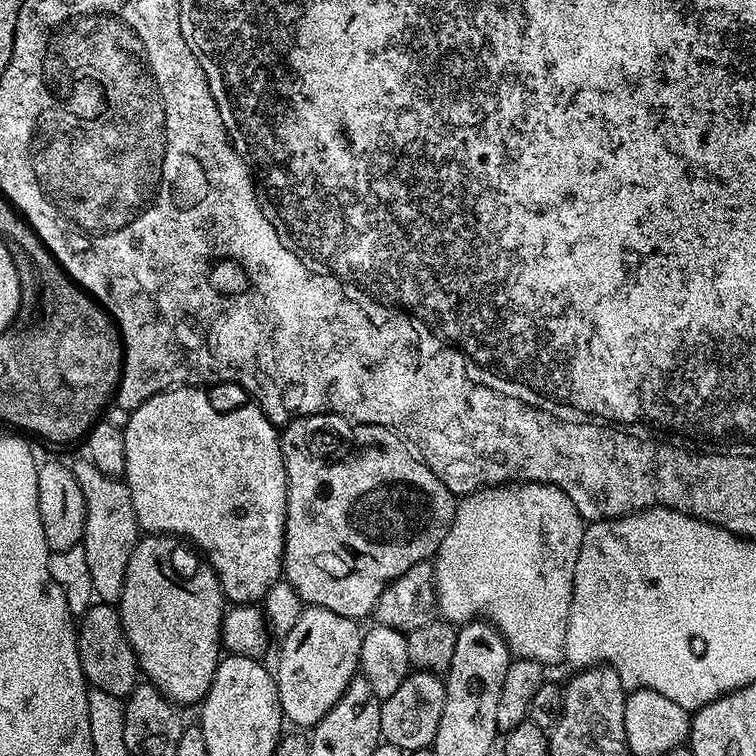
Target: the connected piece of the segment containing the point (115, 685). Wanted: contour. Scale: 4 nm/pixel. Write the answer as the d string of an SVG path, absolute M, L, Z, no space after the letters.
M94 602L77 625L76 645L84 680L95 691L126 698L140 680L139 664L121 625L119 609L111 604Z

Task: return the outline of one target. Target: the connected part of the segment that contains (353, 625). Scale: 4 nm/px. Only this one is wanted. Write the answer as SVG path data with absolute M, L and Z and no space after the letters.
M308 606L301 611L292 629L279 641L280 661L277 662L276 668L274 667L280 711L287 723L289 720L300 727L297 729L311 730L316 727L319 720L326 718L326 714L330 714L338 698L342 698L346 686L350 686L350 682L358 674L361 635L362 628L357 621L342 614L334 614L334 610Z

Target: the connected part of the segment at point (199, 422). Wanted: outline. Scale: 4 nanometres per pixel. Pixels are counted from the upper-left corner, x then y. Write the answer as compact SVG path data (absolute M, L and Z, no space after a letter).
M185 386L183 388L167 388L165 392L154 394L142 402L135 410L127 413L128 420L122 424L125 436L126 466L122 477L130 490L130 498L134 502L134 514L141 533L157 536L179 536L191 542L202 553L205 560L216 571L220 580L220 588L224 592L225 601L233 605L255 605L263 601L264 596L281 579L284 570L284 527L286 526L286 466L284 455L280 449L280 432L277 425L270 422L270 418L255 402L249 402L240 409L230 410L229 413L218 413L210 406L208 393L200 386Z

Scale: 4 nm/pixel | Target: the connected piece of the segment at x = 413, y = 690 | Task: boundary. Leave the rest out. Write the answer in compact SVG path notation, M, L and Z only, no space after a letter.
M409 671L407 678L386 698L380 706L380 735L383 743L398 746L406 754L411 754L419 748L431 748L438 734L438 722L442 718L442 706L446 706L446 690L444 680L435 672Z

